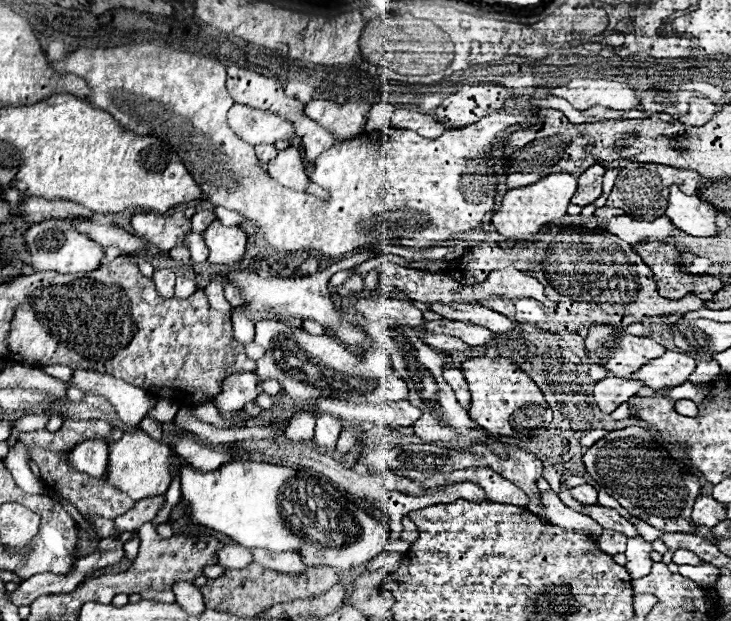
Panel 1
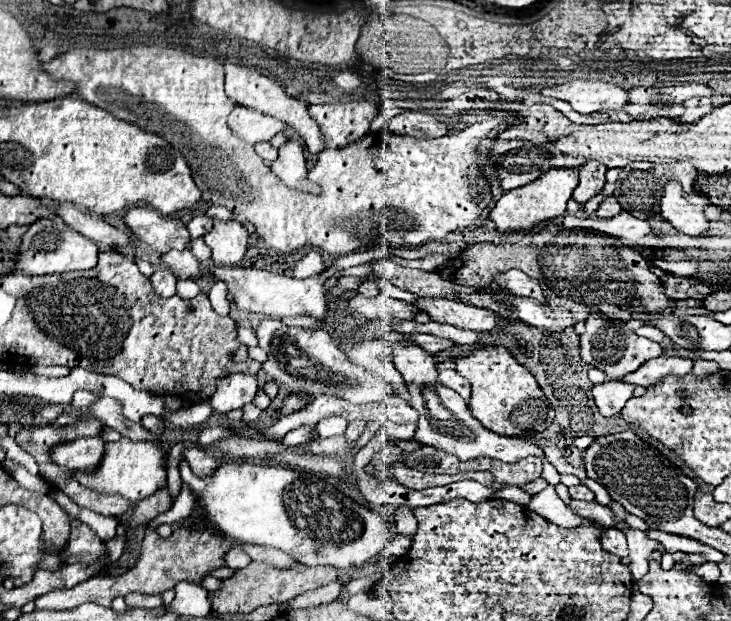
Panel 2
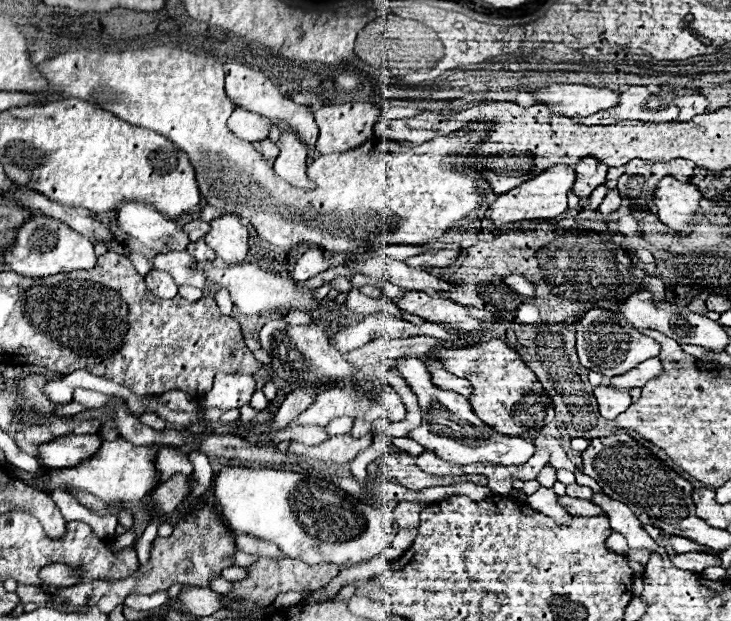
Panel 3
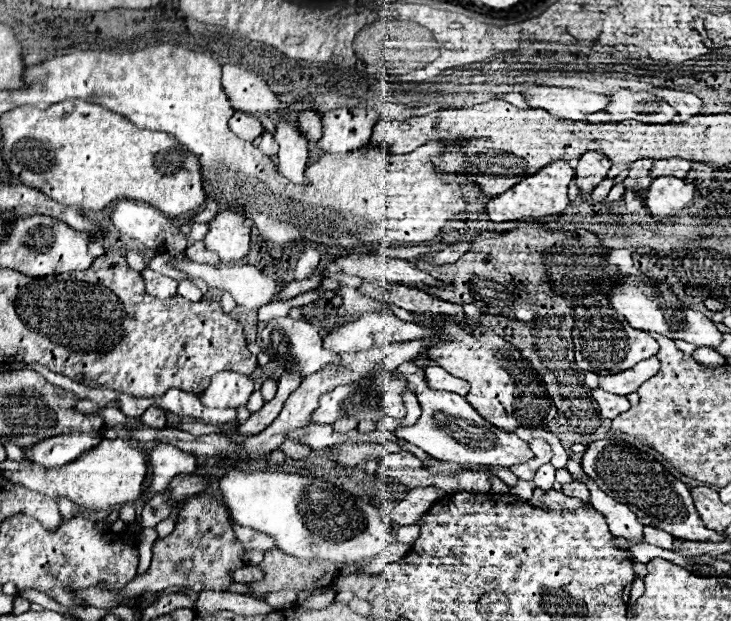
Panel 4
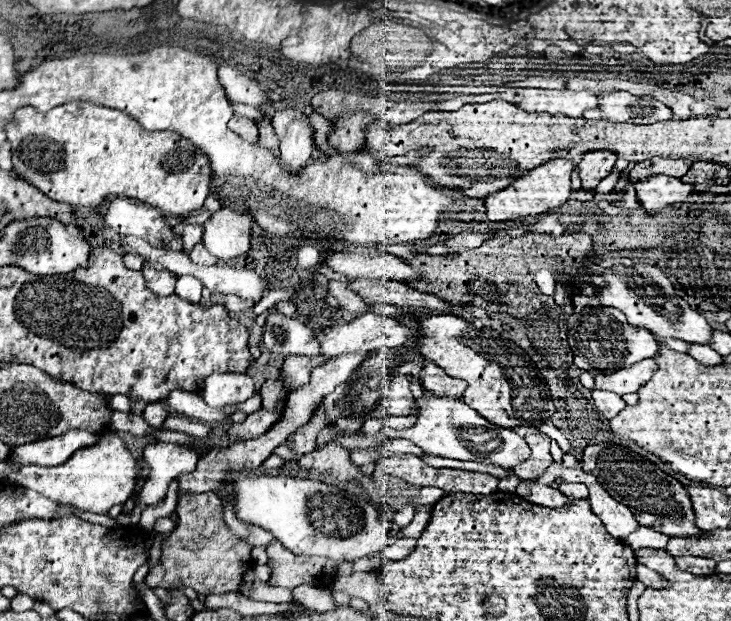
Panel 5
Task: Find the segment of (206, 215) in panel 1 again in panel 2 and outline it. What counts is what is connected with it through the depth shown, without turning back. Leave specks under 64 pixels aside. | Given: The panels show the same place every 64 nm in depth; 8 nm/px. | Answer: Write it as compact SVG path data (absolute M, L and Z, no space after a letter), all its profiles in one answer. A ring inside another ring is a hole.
M200 214L200 216L192 218L192 220L186 224L186 228L190 230L192 240L196 240L196 238L200 238L200 236L204 236L204 234L208 234L208 232L212 230L212 220L206 218L204 214Z

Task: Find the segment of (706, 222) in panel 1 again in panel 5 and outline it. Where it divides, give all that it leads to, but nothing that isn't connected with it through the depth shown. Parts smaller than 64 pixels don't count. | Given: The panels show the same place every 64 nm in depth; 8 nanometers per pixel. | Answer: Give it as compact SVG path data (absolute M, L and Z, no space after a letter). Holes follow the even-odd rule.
M652 176L648 180L642 180L638 184L632 184L636 190L636 196L641 205L650 214L660 212L668 204L686 202L686 198L694 192L692 184L684 184L680 178L672 176Z

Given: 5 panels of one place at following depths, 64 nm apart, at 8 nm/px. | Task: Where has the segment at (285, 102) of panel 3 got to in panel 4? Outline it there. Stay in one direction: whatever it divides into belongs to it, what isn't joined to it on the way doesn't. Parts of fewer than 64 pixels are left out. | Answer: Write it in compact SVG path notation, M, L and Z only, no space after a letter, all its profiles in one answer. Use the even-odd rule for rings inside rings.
M224 64L222 66L222 86L226 96L230 98L236 110L244 112L284 112L280 110L280 102L276 94L268 88L268 84L240 66ZM313 110L301 111L298 114L298 124L300 124L300 130L309 142L318 142L322 138L322 120L320 120L318 112Z

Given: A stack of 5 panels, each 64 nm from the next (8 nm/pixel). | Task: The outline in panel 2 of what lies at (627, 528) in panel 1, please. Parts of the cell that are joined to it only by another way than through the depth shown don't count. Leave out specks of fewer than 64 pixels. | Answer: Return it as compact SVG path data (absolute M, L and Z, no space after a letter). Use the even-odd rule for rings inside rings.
M570 500L568 506L582 518L590 518L590 520L598 520L600 524L614 528L614 514L610 512L610 508L596 504L596 502L586 502L586 500Z

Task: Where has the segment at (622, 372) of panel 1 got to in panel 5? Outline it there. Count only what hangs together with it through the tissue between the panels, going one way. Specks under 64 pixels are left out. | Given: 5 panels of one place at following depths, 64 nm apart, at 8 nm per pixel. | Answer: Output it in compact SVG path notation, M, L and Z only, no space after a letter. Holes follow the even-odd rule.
M586 306L582 312L574 312L568 318L568 340L574 356L574 364L592 376L612 374L620 368L632 366L638 360L652 358L658 350L654 334L646 328L634 328L626 322L622 312L608 306Z

